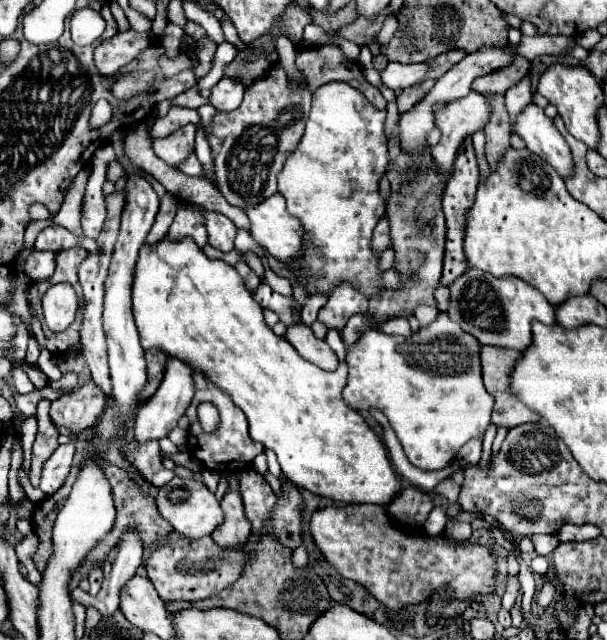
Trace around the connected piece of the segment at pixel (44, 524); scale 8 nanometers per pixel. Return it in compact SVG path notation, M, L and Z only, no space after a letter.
M75 465L65 481L65 485L51 497L45 497L41 499L39 503L35 503L33 507L33 515L31 515L31 523L33 523L33 531L35 535L39 537L39 547L33 555L33 561L35 561L35 567L39 573L45 571L45 565L47 565L47 559L51 557L51 549L53 549L53 523L57 519L57 513L59 509L65 505L69 493L71 493L71 487L79 475L79 465Z

